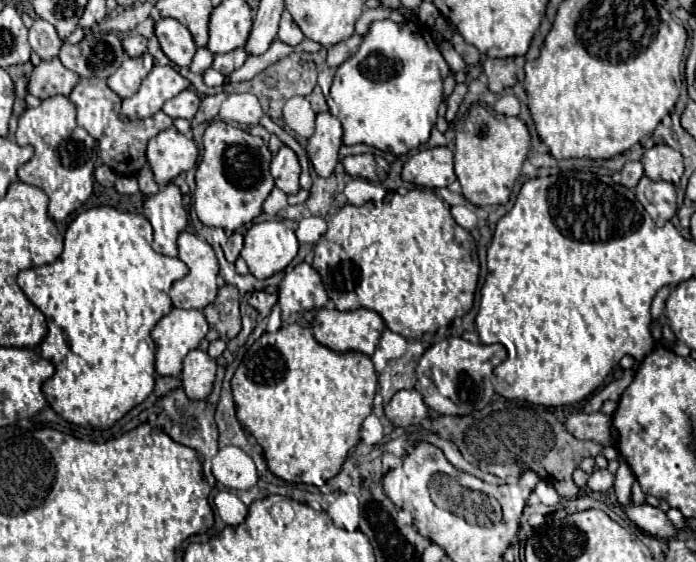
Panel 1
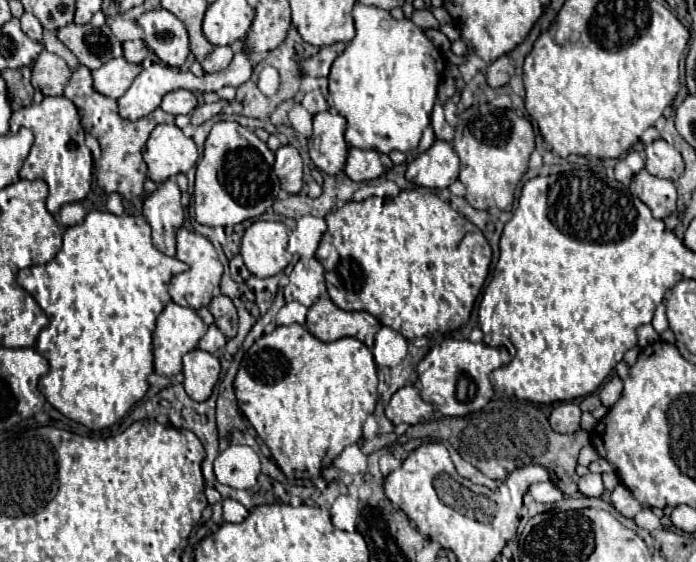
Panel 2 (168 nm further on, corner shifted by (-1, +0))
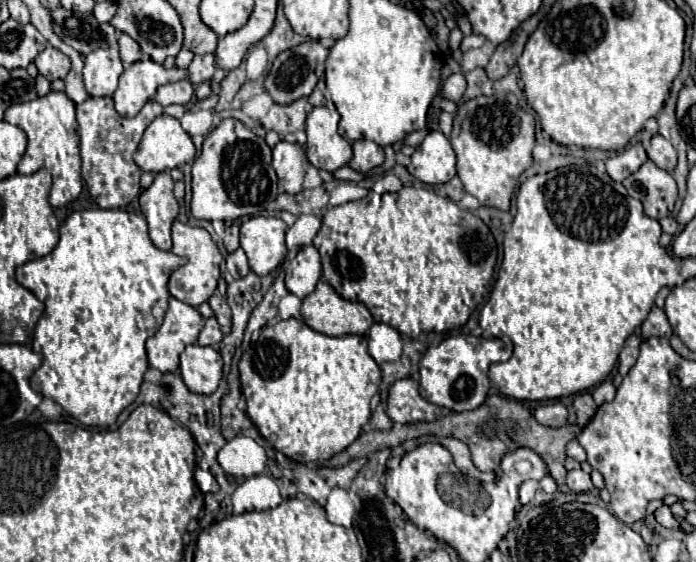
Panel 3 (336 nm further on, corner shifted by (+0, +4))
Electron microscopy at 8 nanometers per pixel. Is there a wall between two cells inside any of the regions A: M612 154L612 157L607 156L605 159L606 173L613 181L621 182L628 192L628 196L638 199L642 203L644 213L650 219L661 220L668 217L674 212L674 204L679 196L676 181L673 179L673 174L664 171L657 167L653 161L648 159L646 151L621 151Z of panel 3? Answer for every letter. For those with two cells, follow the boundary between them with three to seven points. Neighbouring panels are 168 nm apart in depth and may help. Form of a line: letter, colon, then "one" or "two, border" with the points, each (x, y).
A: two, border (647, 158), (634, 171), (621, 182)

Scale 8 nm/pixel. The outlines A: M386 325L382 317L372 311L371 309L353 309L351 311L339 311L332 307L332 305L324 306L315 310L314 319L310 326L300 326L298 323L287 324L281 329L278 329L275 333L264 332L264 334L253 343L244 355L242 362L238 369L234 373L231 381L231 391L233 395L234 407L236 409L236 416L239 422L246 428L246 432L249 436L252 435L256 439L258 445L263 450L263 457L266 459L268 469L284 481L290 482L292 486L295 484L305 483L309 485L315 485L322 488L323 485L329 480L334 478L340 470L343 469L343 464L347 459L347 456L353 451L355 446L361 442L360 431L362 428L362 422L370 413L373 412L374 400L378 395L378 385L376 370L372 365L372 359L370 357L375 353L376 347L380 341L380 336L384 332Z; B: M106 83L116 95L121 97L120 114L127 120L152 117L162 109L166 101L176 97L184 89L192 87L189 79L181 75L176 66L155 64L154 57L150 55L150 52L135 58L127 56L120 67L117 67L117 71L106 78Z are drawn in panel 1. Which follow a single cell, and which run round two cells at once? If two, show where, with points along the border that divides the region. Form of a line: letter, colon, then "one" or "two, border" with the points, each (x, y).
A: two, border (310, 326), (313, 336), (322, 344), (336, 351), (358, 350), (370, 356)
B: two, border (155, 64), (143, 77), (135, 91), (121, 100)

